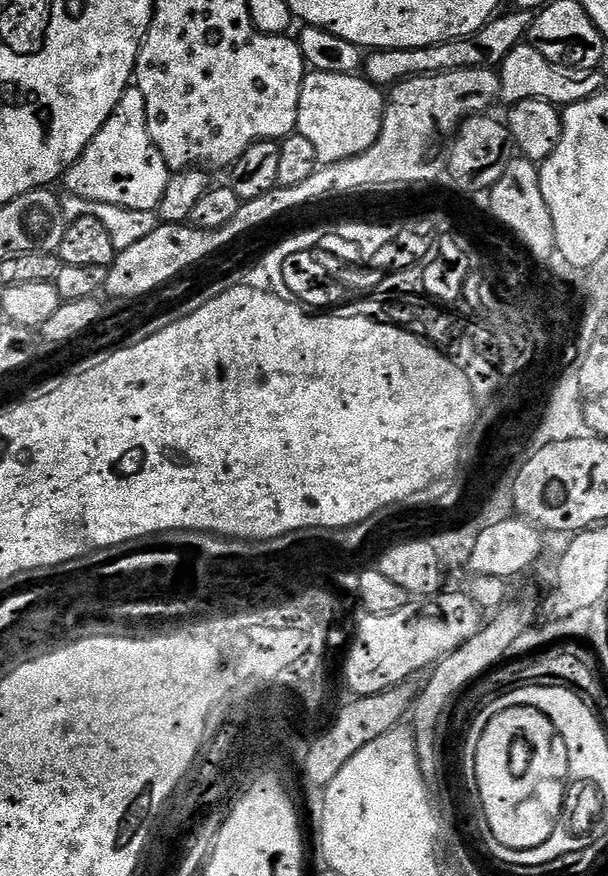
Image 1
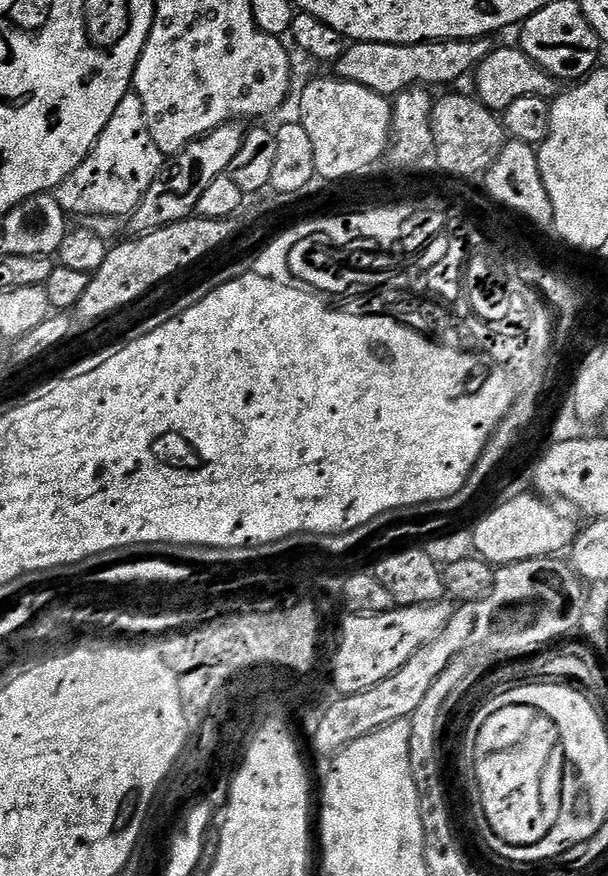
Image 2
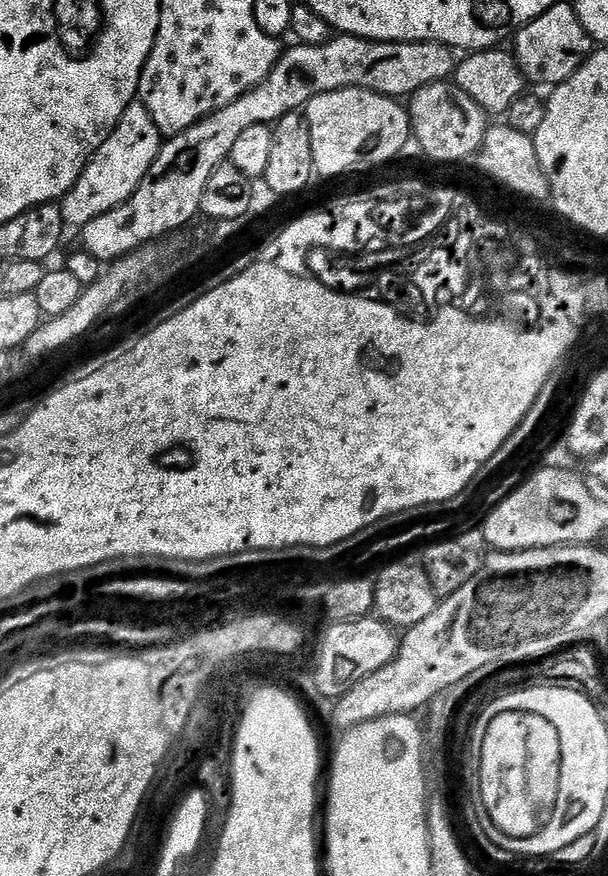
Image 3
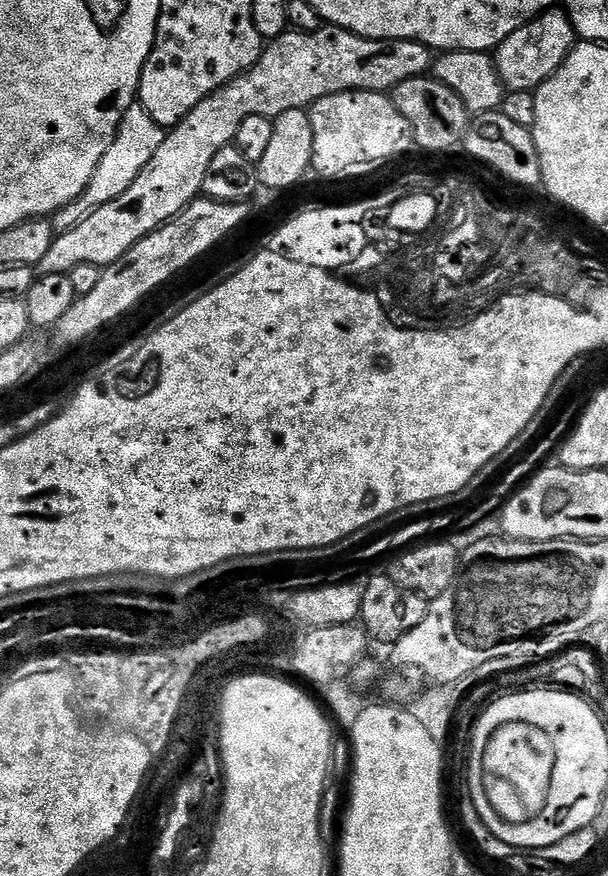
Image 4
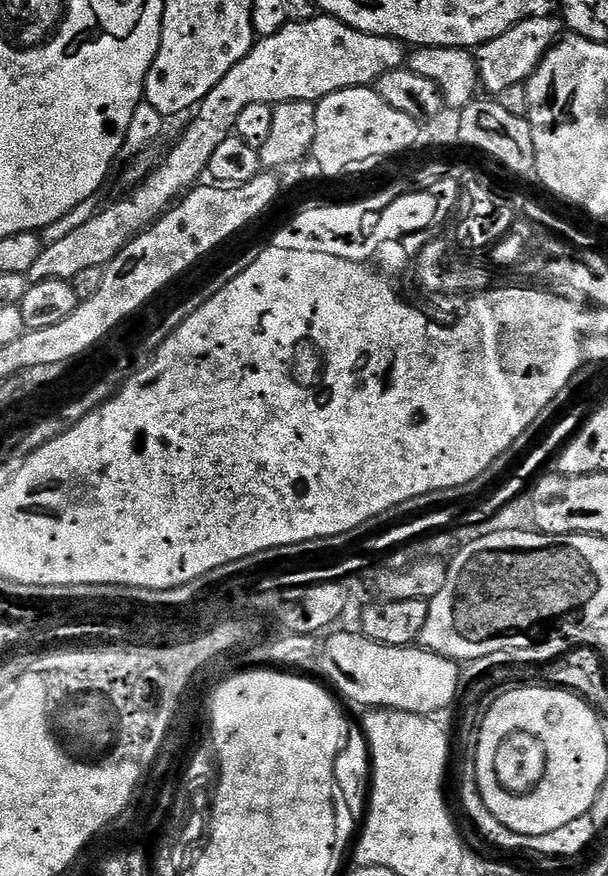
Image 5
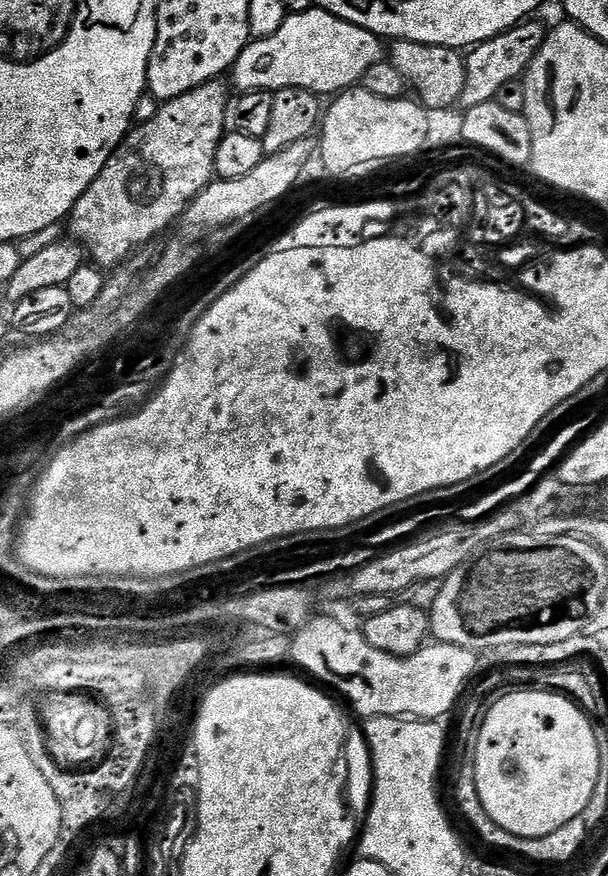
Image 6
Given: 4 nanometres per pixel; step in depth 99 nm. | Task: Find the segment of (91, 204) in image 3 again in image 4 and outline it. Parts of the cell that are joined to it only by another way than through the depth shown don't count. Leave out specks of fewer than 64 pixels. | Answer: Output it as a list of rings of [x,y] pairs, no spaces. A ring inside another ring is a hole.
[[[139,102],[131,104],[118,126],[118,134],[114,142],[110,142],[110,150],[102,154],[102,162],[98,162],[98,170],[94,170],[94,178],[90,178],[86,190],[82,190],[82,194],[78,194],[74,202],[52,213],[50,223],[53,233],[74,230],[74,226],[78,226],[78,222],[82,222],[90,214],[94,214],[98,206],[106,206],[106,202],[114,202],[114,198],[122,198],[122,194],[126,194],[126,190],[134,186],[134,178],[138,178],[138,174],[146,170],[146,162],[150,162],[150,158],[158,154],[158,146],[162,146],[165,135],[165,129],[161,128],[158,122],[154,122],[150,114],[146,114],[146,110]]]

